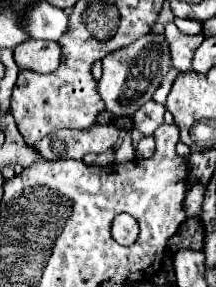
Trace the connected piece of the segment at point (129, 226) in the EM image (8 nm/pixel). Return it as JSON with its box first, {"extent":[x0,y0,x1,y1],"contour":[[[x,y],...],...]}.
{"extent":[111,213,140,246],"contour":[[[123,213],[113,219],[111,231],[113,231],[113,239],[119,245],[130,246],[137,240],[140,229],[135,217]]]}

